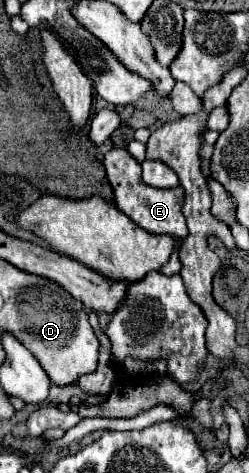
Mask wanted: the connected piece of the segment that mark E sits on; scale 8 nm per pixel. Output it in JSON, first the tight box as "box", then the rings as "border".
{"box":[104,149,188,239],"border":[[[112,149],[104,157],[104,167],[106,167],[106,177],[114,189],[114,199],[116,207],[130,217],[138,227],[142,227],[148,233],[156,235],[172,235],[176,239],[186,239],[188,237],[188,227],[186,219],[182,215],[182,205],[184,205],[184,191],[182,187],[174,189],[154,189],[146,185],[140,179],[140,163],[126,151],[126,149]]]}

